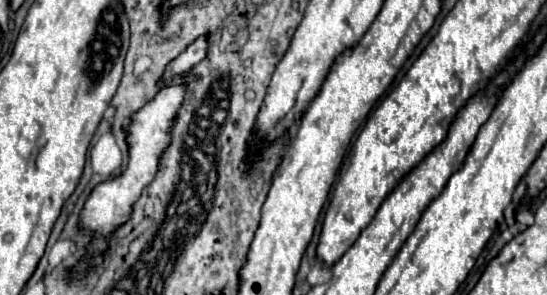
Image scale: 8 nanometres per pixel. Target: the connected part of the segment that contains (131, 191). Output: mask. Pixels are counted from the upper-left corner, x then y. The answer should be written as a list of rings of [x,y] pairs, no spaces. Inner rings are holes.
[[[164,87],[150,103],[146,103],[136,115],[132,115],[130,137],[128,137],[130,161],[128,161],[126,171],[122,171],[122,175],[106,181],[106,183],[100,183],[92,191],[88,201],[84,203],[80,225],[88,227],[96,233],[96,239],[90,245],[90,253],[94,255],[94,259],[92,259],[94,263],[100,263],[100,253],[106,249],[110,233],[130,217],[132,205],[138,201],[142,189],[148,187],[150,181],[154,179],[160,153],[170,143],[170,127],[174,123],[174,115],[182,103],[182,97],[184,97],[184,87]]]

